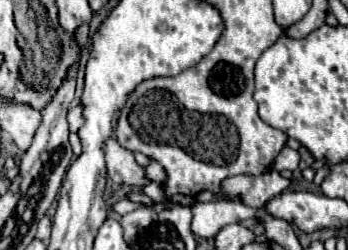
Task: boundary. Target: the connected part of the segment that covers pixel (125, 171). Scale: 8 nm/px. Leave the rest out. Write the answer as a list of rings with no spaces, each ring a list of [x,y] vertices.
[[[115,137],[107,139],[105,143],[105,163],[107,163],[107,173],[115,183],[127,183],[127,185],[147,185],[149,181],[145,179],[145,169],[139,167],[133,159],[133,153],[127,151],[125,147],[119,145]]]

